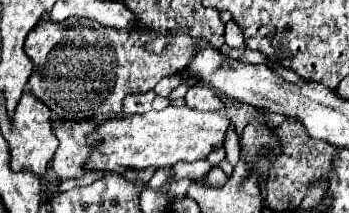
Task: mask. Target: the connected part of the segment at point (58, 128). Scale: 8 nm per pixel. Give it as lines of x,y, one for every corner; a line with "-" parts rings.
51,114
53,132
59,138
59,150
53,158
53,170
61,180
81,178
81,162
85,162
85,154
89,154
89,146
85,146
85,138
89,130
95,130
95,124
85,120
61,120

